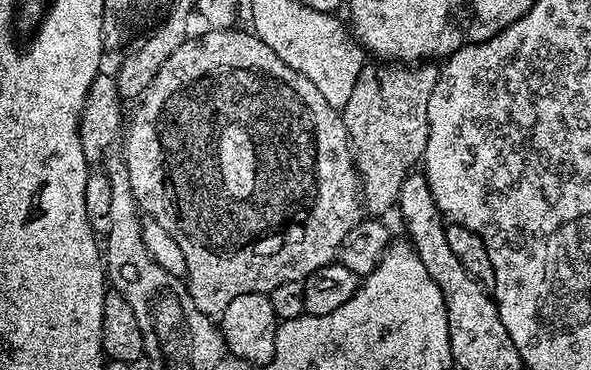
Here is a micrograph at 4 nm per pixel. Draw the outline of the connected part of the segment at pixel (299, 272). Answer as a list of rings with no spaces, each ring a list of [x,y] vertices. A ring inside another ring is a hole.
[[[206,29],[205,34],[199,35],[198,38],[186,37],[185,42],[179,44],[179,48],[175,48],[175,52],[171,52],[167,64],[163,64],[163,68],[159,68],[157,82],[153,86],[152,93],[144,93],[141,98],[145,109],[135,110],[132,113],[133,123],[128,123],[127,135],[123,140],[123,154],[125,150],[123,161],[130,172],[131,190],[134,192],[137,205],[141,207],[149,196],[169,196],[169,219],[172,222],[179,222],[173,216],[185,216],[187,236],[174,236],[173,239],[175,244],[179,244],[179,248],[183,248],[184,273],[189,274],[187,285],[191,300],[195,300],[195,308],[199,308],[199,312],[210,316],[220,316],[227,308],[227,304],[231,304],[231,300],[235,300],[235,296],[240,294],[269,296],[276,286],[287,284],[288,281],[304,283],[305,279],[311,277],[319,268],[334,265],[338,261],[344,237],[363,218],[361,180],[357,173],[357,165],[353,163],[353,148],[345,127],[344,117],[331,104],[327,104],[327,100],[323,100],[319,88],[315,88],[315,84],[311,84],[311,80],[307,80],[307,76],[303,76],[292,70],[287,64],[283,64],[283,60],[279,60],[279,56],[275,56],[275,52],[271,52],[271,48],[267,48],[267,44],[263,44],[263,40],[259,40],[256,34],[248,29],[245,29],[246,31],[237,29]],[[173,106],[185,106],[185,112],[183,112],[185,120],[173,120],[173,116],[177,116]],[[279,106],[283,106],[283,110],[285,110],[285,114],[283,114],[285,120],[291,122],[291,128],[287,128],[289,132],[281,132],[281,136],[279,136]],[[163,140],[165,140],[165,144],[169,144],[169,162],[159,160],[161,154],[157,154],[157,152],[163,152],[163,146],[161,148],[157,146],[157,144],[163,144]]]

